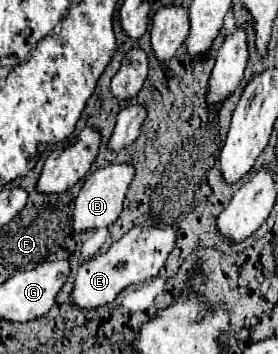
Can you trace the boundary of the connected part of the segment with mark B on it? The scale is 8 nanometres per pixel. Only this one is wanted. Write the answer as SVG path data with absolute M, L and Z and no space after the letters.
M109 164L103 170L93 172L81 192L75 198L75 208L73 208L73 232L81 234L85 230L93 230L93 228L109 228L121 214L123 210L123 198L127 192L127 186L133 180L133 166L127 164Z

